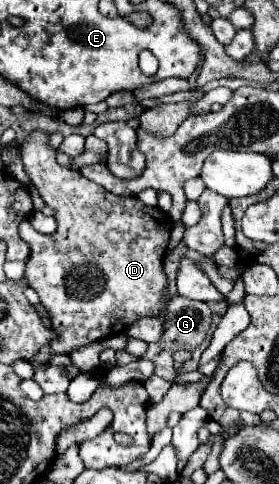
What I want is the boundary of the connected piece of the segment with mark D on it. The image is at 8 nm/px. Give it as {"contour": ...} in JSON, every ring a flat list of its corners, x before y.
{"contour":[[30,132,30,136,20,144,20,154,24,170,30,174,40,198,56,210,54,218,58,222,58,230,48,236,36,232,26,222,20,226,20,236,32,248,32,256,26,266,26,278,38,292,40,302,44,302,44,308,52,320,52,330,56,332,54,342,40,348,36,362,48,362,52,354,70,354,72,350,88,346,90,342,122,334,124,326,130,326,138,318,162,314,166,308,166,276,162,270,162,258,174,226,170,214,142,204,136,196,126,198,110,194,102,186,86,180,80,172,62,168,56,162,58,150,50,146,50,132]]}

